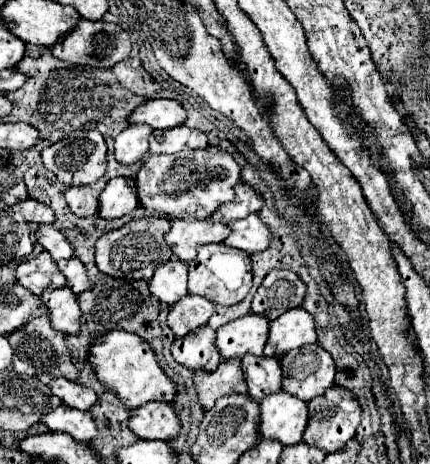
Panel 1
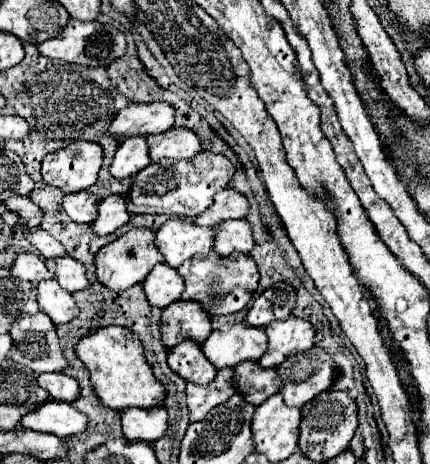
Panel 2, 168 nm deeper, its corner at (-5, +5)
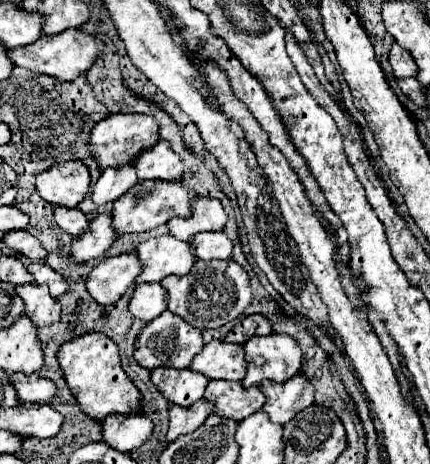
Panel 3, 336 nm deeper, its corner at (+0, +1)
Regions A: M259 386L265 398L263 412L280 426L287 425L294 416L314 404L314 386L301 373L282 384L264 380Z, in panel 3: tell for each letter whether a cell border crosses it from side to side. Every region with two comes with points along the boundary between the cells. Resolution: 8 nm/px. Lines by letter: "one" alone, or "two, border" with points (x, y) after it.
A: one

